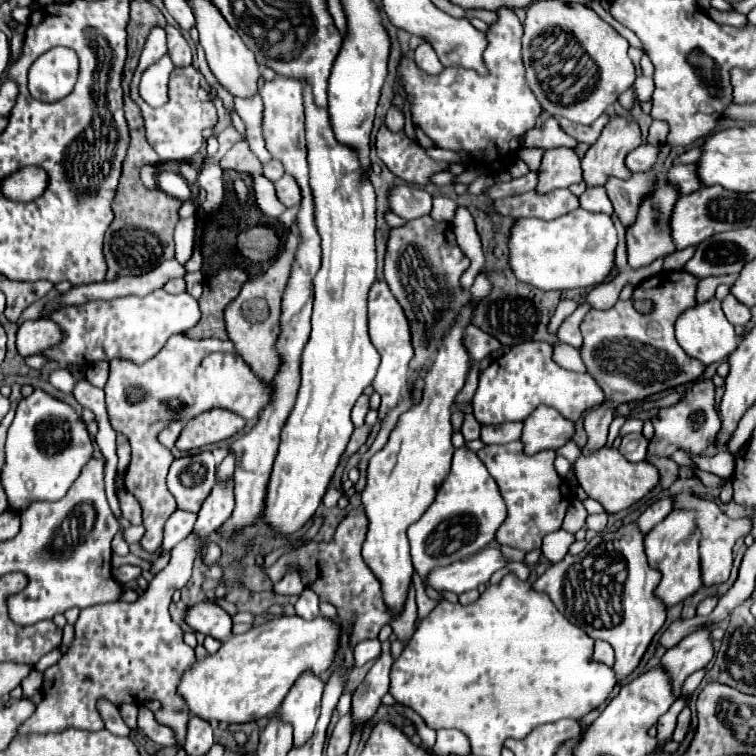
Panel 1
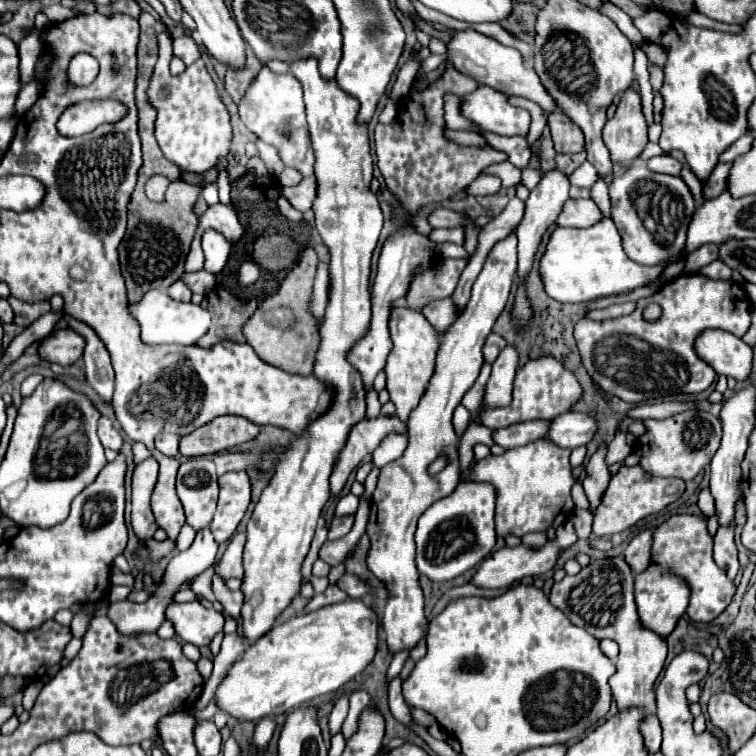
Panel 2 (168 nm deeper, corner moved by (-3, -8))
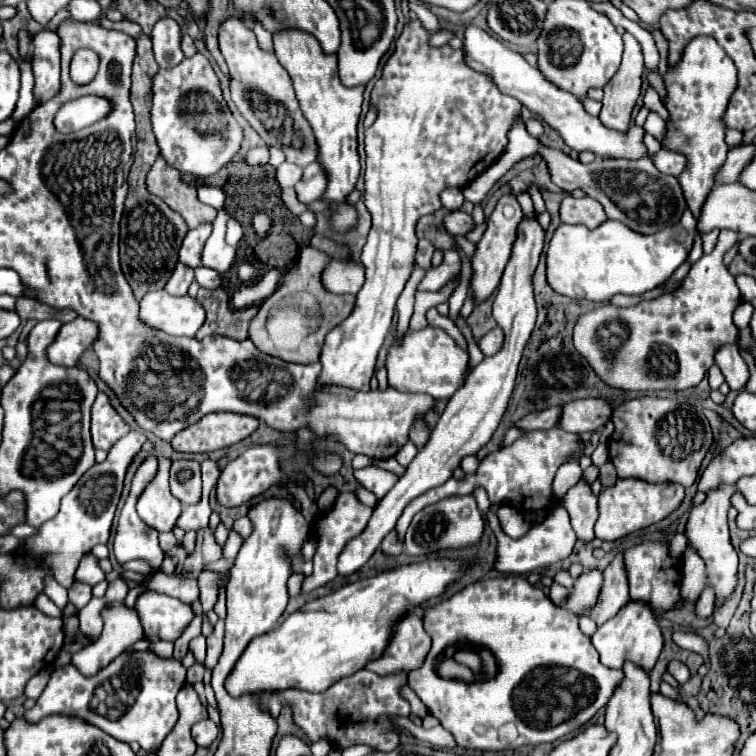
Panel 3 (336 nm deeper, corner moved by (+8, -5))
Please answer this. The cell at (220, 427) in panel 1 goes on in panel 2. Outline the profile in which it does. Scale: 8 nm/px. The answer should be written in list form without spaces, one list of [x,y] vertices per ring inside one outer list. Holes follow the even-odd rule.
[[[223,415],[211,423],[195,429],[193,433],[181,437],[179,453],[185,457],[213,455],[229,447],[251,441],[259,433],[259,425],[237,415]]]

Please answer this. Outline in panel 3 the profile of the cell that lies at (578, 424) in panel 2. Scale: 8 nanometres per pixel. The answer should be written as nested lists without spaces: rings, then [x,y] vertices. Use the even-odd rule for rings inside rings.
[[[584,398],[564,404],[560,428],[574,434],[594,432],[612,418],[614,408],[604,398]]]

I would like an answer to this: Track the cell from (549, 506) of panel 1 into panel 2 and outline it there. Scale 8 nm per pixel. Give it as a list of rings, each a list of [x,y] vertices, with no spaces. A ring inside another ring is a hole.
[[[539,439],[505,451],[503,455],[489,455],[477,461],[471,479],[489,481],[497,489],[495,529],[499,537],[523,537],[525,533],[535,531],[545,533],[549,527],[557,529],[563,521],[569,519],[575,507],[571,501],[571,487],[575,481],[571,475],[569,453],[571,451],[553,445],[549,439]]]

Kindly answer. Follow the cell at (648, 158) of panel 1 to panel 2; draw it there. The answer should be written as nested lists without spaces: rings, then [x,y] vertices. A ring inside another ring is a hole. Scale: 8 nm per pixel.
[[[665,153],[657,155],[657,157],[651,157],[647,161],[647,167],[655,173],[667,173],[667,175],[679,175],[679,171],[681,171],[681,163],[675,157],[665,155]]]

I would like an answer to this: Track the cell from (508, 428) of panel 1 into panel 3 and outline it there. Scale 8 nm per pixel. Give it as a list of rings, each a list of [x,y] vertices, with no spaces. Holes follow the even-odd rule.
[[[552,406],[542,412],[532,412],[524,416],[516,426],[526,432],[532,432],[532,430],[550,430],[558,426],[558,422],[560,422],[560,406]]]

